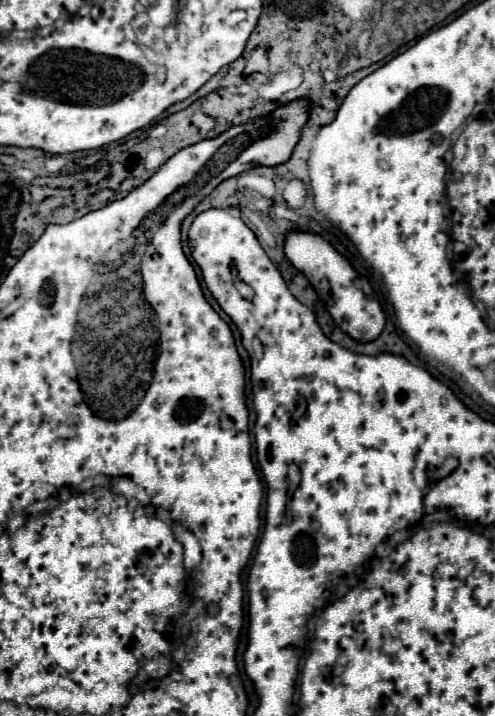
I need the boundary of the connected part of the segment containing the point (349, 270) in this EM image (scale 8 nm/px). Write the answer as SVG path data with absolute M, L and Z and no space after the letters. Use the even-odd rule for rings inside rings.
M291 230L285 236L285 254L287 260L311 278L311 274L317 274L319 278L331 278L329 282L345 282L351 286L357 272L349 264L345 256L341 256L325 238L319 234L309 232L297 232Z

